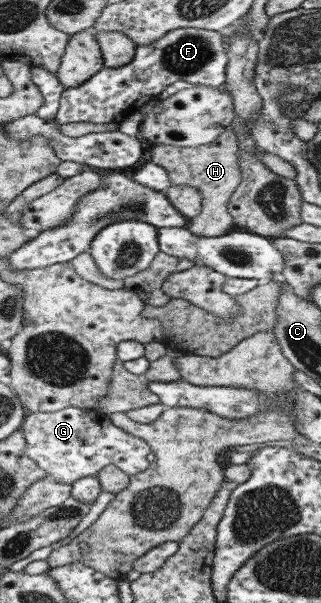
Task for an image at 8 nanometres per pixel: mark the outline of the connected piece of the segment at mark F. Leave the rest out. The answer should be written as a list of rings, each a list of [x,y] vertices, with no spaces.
[[[197,28],[170,31],[154,43],[136,46],[135,56],[128,65],[114,69],[103,68],[91,75],[86,83],[65,89],[54,120],[58,124],[121,122],[176,81],[186,81],[198,86],[222,87],[226,81],[229,60],[227,51],[219,32]]]

